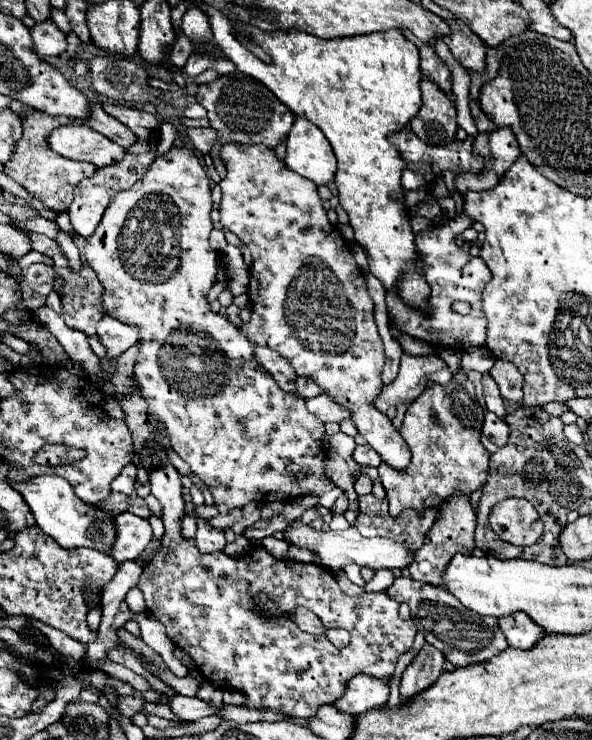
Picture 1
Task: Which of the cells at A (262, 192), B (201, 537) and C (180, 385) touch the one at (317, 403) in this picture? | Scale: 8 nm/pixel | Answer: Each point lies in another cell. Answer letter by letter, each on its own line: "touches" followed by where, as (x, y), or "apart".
A: touches (338, 403)
B: apart
C: touches (313, 413)

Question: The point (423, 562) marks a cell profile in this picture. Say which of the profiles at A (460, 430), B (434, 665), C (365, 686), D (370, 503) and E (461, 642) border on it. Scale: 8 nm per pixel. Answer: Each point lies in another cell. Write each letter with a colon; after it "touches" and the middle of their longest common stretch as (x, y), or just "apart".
A: touches (452, 496)
B: apart
C: apart
D: touches (427, 532)
E: touches (425, 582)

